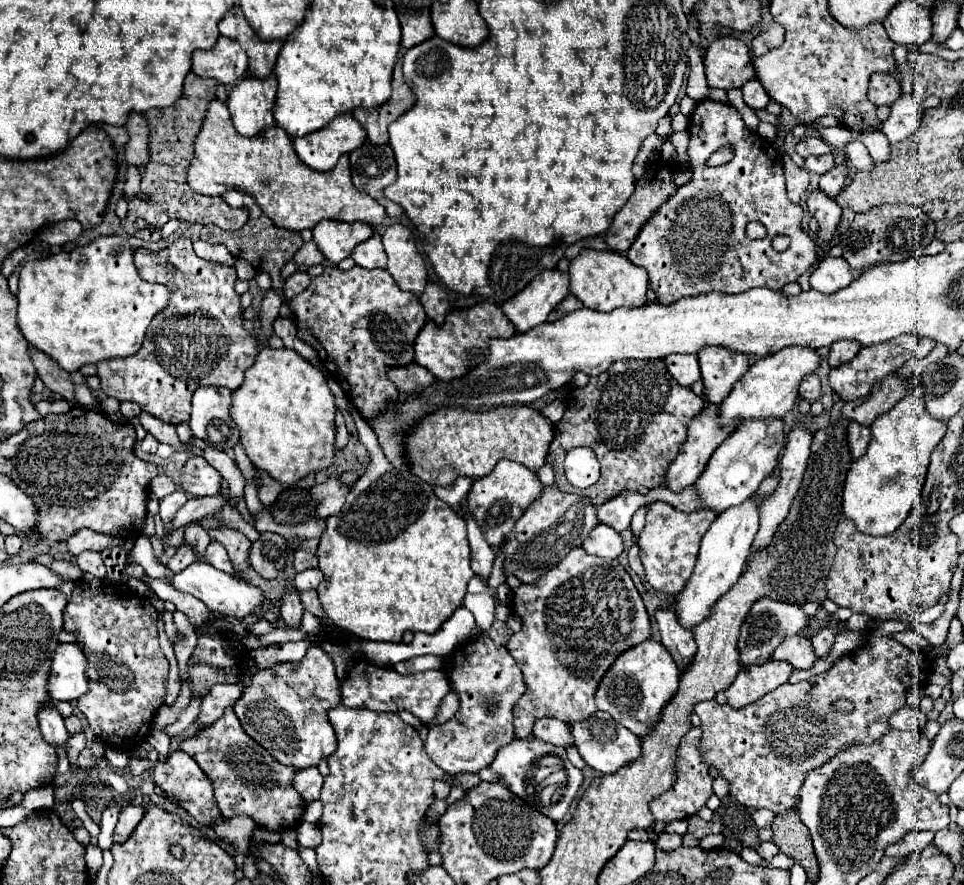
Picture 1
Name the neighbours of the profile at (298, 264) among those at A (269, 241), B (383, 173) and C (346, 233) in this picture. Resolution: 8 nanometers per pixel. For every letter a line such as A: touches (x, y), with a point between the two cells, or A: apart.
A: touches (290, 259)
B: apart
C: touches (318, 248)

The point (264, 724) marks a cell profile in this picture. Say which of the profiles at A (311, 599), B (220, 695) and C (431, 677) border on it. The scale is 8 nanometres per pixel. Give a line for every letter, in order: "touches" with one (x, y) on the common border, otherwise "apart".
A: apart
B: touches (239, 697)
C: touches (340, 693)

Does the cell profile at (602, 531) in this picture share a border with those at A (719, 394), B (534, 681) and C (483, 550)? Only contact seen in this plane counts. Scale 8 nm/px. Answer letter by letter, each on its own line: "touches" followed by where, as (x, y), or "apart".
A: apart
B: touches (597, 555)
C: apart

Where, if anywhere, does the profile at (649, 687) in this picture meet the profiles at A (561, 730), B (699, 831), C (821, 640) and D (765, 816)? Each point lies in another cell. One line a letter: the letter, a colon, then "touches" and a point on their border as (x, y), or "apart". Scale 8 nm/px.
A: apart
B: apart
C: apart
D: apart

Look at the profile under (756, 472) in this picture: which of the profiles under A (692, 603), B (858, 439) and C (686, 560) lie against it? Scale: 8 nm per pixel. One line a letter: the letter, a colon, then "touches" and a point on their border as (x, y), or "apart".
A: touches (750, 496)
B: apart
C: touches (710, 509)

